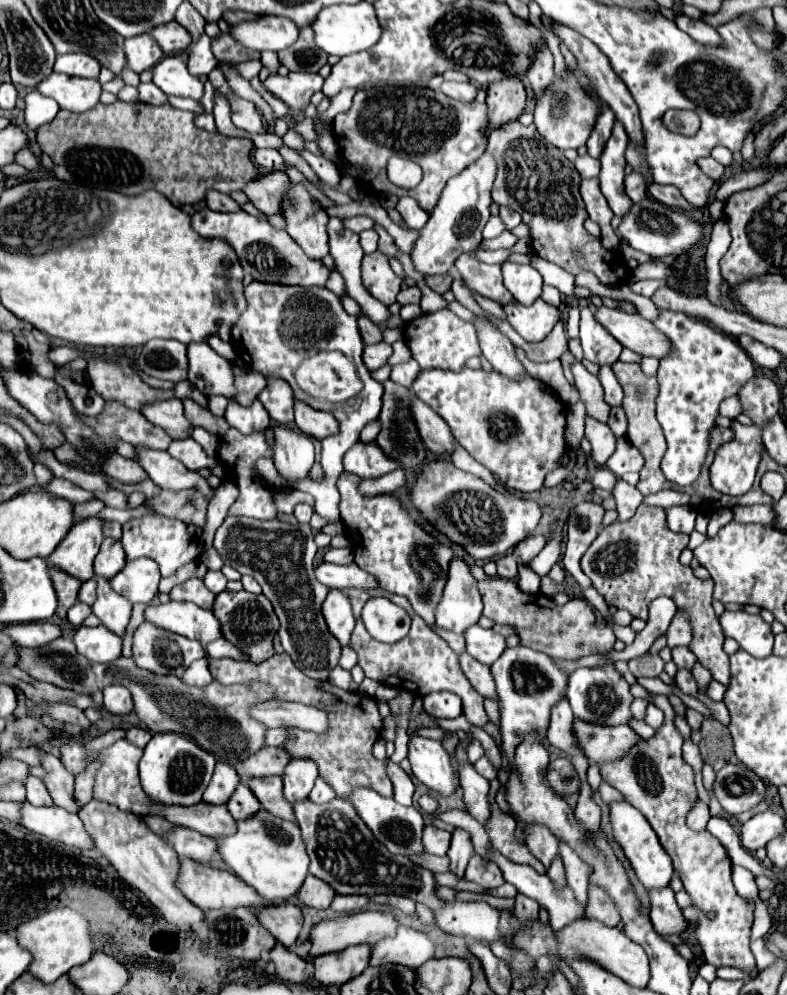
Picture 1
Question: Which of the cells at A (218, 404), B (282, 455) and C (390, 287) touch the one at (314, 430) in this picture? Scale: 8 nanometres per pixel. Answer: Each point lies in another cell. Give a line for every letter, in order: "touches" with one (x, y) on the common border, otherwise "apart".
A: apart
B: touches (303, 432)
C: apart

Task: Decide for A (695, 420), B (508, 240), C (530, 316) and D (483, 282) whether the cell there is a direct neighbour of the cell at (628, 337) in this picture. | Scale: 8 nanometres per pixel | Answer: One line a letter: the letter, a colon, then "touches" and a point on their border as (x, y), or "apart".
A: touches (664, 336)
B: apart
C: apart
D: apart

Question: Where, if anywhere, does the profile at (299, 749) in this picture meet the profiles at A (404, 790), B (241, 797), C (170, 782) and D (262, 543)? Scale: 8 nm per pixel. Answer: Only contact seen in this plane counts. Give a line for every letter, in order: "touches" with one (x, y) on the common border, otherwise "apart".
A: touches (389, 778)
B: apart
C: apart
D: touches (301, 670)

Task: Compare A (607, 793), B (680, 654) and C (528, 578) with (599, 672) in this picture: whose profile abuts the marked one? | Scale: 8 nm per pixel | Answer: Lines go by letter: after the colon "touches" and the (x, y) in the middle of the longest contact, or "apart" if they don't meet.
A: apart
B: apart
C: apart

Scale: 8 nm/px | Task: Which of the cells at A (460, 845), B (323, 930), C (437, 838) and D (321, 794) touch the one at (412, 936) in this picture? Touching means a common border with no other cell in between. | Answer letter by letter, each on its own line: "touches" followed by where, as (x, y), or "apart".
A: apart
B: touches (388, 936)
C: apart
D: apart

